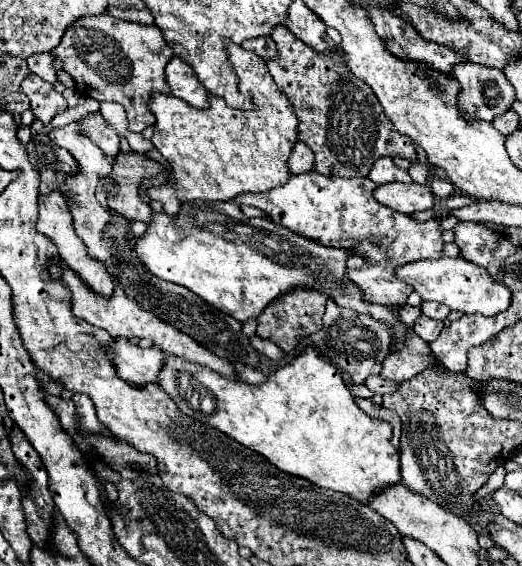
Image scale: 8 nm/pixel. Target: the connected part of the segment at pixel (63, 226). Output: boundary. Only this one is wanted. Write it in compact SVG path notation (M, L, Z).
M51 192L47 196L39 196L39 220L37 220L37 230L41 234L45 234L59 250L59 256L61 260L97 294L105 296L109 300L109 296L113 296L115 292L115 284L113 284L113 276L109 276L109 272L105 270L105 264L101 264L97 258L91 258L83 240L75 234L75 228L73 228L73 218L71 218L71 212L69 212L69 206L67 206L67 200L61 192Z

